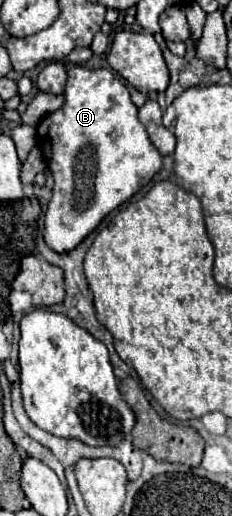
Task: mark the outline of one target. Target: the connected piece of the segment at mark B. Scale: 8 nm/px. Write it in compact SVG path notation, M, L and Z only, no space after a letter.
M75 65L69 69L69 79L65 87L65 105L55 113L49 113L37 125L37 145L43 151L47 165L55 177L53 199L49 201L45 213L45 243L57 251L73 251L81 245L85 237L97 229L97 225L121 203L129 201L139 187L145 187L161 171L161 155L151 145L145 125L139 121L138 108L133 105L127 85L107 69L91 71L87 67Z

